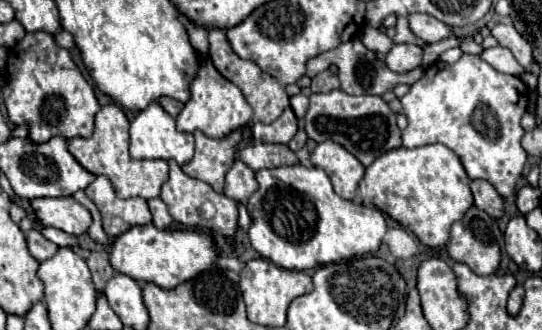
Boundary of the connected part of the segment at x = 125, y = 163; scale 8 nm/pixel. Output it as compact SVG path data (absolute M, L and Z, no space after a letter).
M106 105L96 115L96 129L90 139L70 139L68 151L94 175L106 175L120 199L142 197L156 199L160 195L162 183L168 179L168 163L162 159L136 161L128 153L128 119L118 105Z

